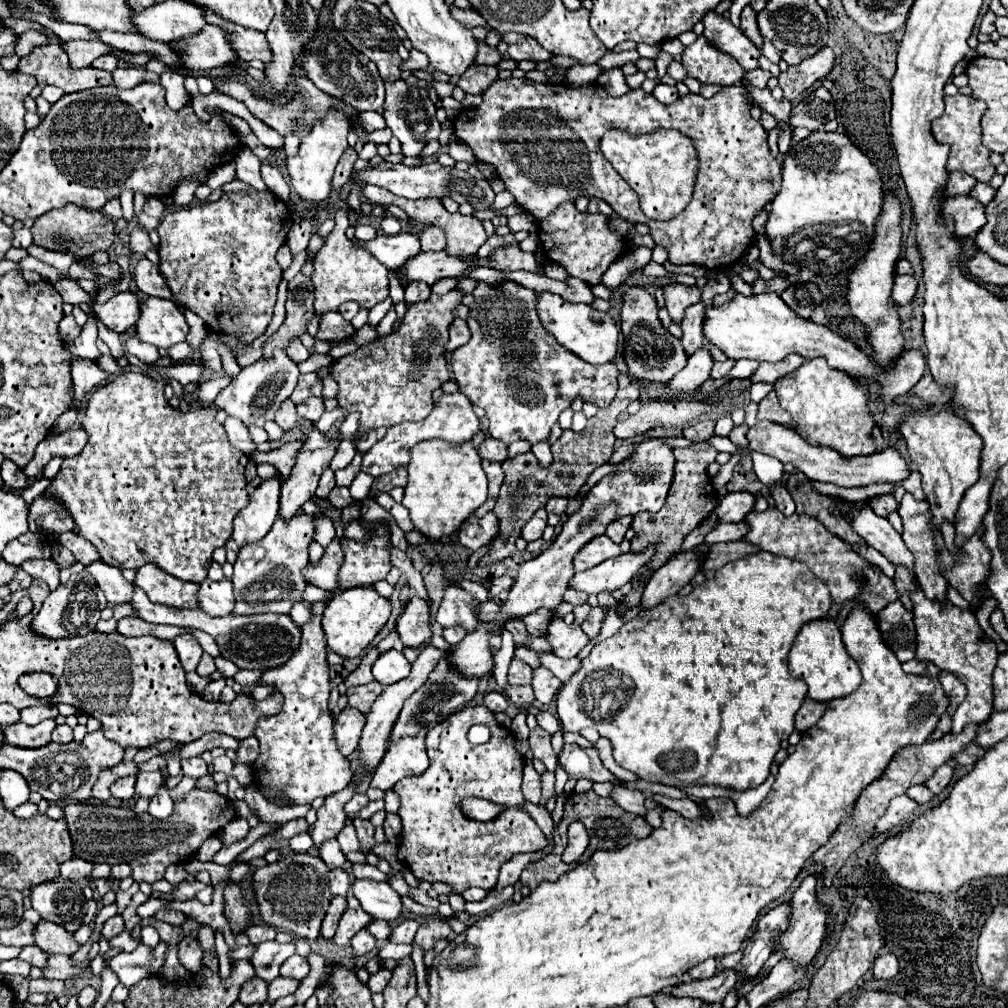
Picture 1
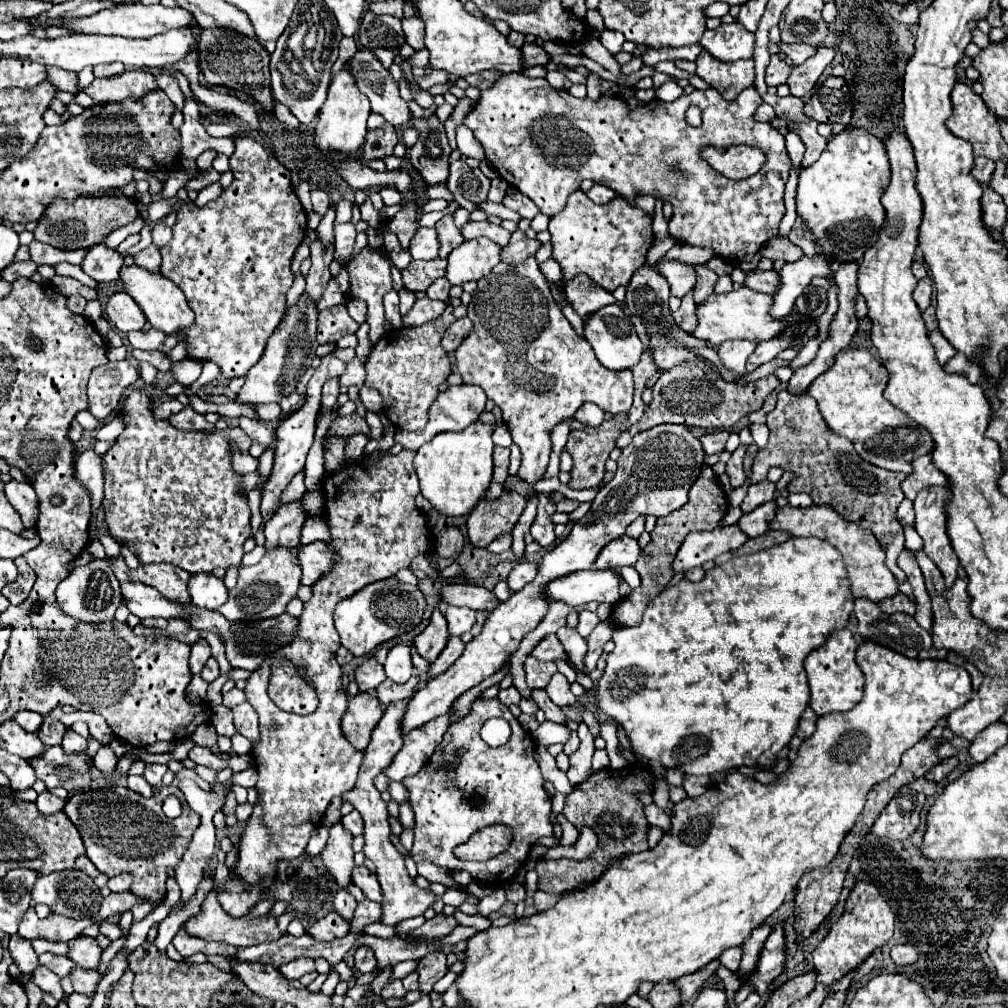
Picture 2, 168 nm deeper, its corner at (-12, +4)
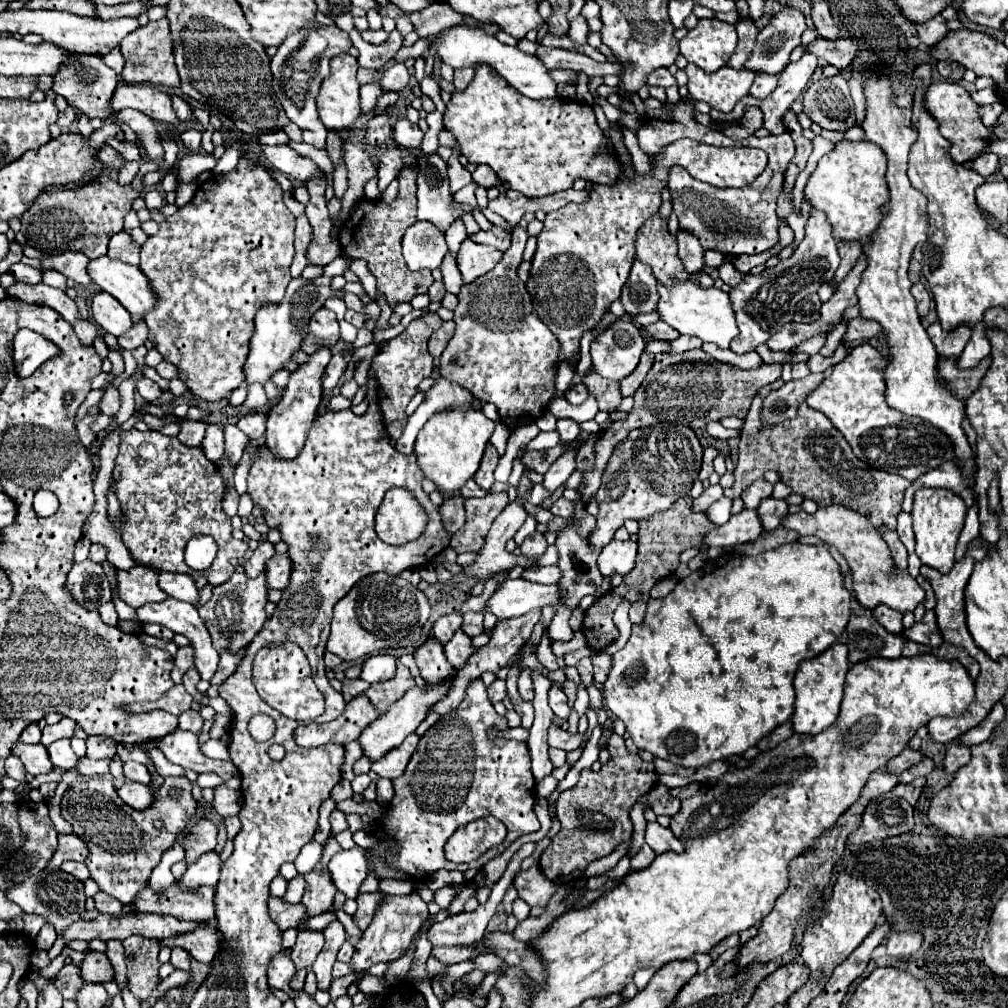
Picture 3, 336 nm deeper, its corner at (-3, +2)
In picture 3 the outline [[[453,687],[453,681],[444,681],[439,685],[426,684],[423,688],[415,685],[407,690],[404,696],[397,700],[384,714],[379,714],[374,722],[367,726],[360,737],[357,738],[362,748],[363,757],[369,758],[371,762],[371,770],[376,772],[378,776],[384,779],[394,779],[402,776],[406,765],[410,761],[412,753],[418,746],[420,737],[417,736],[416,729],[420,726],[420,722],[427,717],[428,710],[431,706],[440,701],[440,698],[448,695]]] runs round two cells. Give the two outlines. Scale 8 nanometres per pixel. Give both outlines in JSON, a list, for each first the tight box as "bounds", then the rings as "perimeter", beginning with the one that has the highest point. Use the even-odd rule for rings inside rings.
[{"bounds":[357,681,453,763],"perimeter":[[[444,681],[439,685],[426,684],[423,688],[415,685],[407,690],[404,696],[397,700],[384,714],[379,714],[374,722],[367,726],[360,737],[357,738],[358,743],[362,748],[363,757],[369,758],[371,763],[380,760],[382,756],[385,756],[388,751],[393,750],[400,746],[404,739],[412,733],[416,733],[416,729],[420,726],[420,722],[427,717],[428,710],[431,710],[431,706],[440,701],[440,698],[448,695],[453,687],[453,681]]]},{"bounds":[371,733,420,781],"perimeter":[[[415,733],[408,735],[400,746],[388,751],[380,760],[371,763],[371,770],[381,778],[394,781],[394,779],[404,774],[406,765],[410,761],[412,753],[415,752],[419,740],[420,737]]]}]

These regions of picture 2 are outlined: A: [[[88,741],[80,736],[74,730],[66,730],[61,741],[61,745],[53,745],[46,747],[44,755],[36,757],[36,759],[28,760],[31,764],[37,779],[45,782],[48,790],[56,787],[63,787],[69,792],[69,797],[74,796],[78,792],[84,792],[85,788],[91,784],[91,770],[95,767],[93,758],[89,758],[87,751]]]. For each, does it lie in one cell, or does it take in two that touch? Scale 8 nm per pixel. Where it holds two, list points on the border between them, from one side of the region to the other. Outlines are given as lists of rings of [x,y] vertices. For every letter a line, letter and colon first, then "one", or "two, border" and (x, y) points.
A: two, border (59, 745), (69, 754), (85, 751)

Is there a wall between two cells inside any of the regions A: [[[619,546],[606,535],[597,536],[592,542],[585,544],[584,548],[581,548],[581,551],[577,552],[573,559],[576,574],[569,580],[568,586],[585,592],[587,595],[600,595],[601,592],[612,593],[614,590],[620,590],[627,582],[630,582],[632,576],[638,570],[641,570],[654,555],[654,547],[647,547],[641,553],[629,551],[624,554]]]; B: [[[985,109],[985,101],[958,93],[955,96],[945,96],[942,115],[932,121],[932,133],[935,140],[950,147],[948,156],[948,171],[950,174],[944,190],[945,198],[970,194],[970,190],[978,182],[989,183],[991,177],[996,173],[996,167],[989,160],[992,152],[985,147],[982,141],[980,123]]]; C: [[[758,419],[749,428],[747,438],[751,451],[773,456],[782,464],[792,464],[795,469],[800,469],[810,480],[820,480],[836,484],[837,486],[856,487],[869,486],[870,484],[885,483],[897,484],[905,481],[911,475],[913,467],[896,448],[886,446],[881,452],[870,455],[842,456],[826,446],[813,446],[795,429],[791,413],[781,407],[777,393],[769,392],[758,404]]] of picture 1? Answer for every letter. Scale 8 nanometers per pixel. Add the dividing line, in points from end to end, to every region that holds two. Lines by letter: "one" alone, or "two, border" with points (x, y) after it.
A: two, border (622, 553), (614, 557), (608, 557), (593, 567), (575, 572)
B: two, border (949, 172), (958, 169), (969, 173), (978, 181)
C: two, border (758, 421), (765, 419), (770, 422), (781, 423), (788, 428), (794, 428)

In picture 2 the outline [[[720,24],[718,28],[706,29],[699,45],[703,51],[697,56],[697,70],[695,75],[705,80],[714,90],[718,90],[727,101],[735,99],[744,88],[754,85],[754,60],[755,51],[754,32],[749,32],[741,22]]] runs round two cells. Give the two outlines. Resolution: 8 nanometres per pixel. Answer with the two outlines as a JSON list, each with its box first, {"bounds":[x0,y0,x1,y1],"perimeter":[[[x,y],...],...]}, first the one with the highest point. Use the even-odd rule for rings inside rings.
[{"bounds":[699,22,755,62],"perimeter":[[[741,22],[720,24],[718,28],[706,29],[699,45],[721,62],[735,62],[753,58],[755,51],[754,32],[749,32]]]},{"bounds":[695,49,754,101],"perimeter":[[[703,49],[696,60],[695,75],[718,90],[727,101],[735,99],[744,88],[754,85],[754,60],[721,62]]]}]

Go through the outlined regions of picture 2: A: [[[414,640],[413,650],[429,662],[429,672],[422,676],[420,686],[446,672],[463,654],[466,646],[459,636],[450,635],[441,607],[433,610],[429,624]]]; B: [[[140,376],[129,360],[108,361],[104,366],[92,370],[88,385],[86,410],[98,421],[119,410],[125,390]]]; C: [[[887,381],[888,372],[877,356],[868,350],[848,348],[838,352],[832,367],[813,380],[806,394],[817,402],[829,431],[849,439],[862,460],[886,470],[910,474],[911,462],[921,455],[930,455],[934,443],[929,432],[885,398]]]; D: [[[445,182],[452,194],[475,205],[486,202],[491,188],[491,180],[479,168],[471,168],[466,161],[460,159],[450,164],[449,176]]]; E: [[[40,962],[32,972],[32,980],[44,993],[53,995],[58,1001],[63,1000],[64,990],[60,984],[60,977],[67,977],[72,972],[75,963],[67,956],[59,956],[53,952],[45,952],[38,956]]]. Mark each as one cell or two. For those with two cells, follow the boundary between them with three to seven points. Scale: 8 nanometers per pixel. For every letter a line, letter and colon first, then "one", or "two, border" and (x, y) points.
A: two, border (449, 634), (441, 651), (429, 663)
B: one
C: one
D: one
E: two, border (40, 964), (50, 970), (60, 976)

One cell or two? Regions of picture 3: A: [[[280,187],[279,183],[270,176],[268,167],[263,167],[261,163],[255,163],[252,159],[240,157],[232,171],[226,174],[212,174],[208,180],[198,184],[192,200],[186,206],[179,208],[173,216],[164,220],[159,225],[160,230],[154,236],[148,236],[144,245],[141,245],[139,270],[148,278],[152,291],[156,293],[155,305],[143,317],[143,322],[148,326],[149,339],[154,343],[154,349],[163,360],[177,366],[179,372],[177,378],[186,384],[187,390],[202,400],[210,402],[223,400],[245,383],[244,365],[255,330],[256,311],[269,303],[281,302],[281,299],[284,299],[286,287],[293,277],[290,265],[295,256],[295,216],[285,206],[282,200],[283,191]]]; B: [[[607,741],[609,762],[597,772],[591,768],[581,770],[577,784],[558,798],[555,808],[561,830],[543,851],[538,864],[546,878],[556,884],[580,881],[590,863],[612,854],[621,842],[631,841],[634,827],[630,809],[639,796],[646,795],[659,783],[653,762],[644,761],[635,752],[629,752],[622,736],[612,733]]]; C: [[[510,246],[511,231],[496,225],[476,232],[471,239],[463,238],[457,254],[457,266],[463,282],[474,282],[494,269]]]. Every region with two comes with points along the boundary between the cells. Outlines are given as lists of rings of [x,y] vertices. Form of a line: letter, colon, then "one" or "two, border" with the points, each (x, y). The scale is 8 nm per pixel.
A: one
B: one
C: two, border (471, 239), (477, 243), (492, 245), (502, 253)

